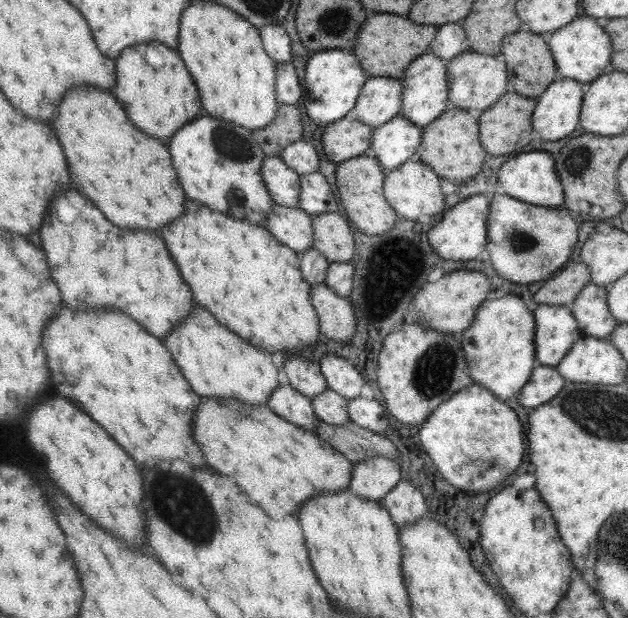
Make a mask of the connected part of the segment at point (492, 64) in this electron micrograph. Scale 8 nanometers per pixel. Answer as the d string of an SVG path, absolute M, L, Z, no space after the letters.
M464 50L453 56L445 66L445 76L449 106L465 111L485 110L509 89L504 61L500 57L479 54L471 50Z

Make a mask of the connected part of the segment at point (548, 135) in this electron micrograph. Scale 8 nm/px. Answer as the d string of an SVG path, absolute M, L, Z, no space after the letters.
M556 78L537 97L531 116L535 138L561 140L576 130L584 85L568 78Z

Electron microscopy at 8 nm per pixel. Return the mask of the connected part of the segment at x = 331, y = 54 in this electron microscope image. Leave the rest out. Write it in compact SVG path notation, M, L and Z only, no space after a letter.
M325 50L309 56L305 64L304 84L301 88L301 98L305 106L305 114L313 122L326 123L335 122L339 118L351 115L355 106L357 94L363 86L366 76L356 60L355 55L339 50Z

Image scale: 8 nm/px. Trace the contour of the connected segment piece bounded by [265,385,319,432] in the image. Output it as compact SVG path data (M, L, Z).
M289 385L277 386L271 390L265 405L285 422L291 422L307 432L313 432L315 422L319 421L313 413L310 399Z

